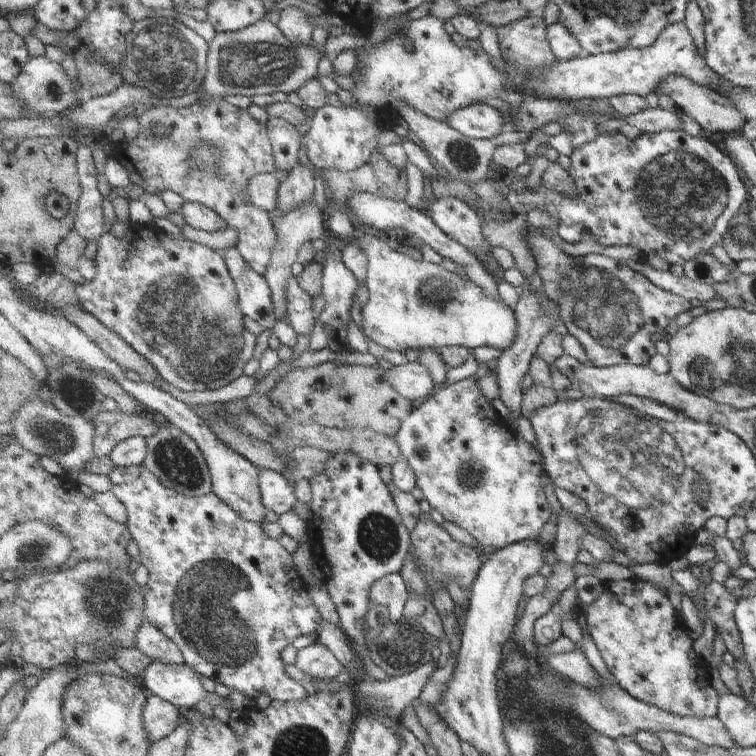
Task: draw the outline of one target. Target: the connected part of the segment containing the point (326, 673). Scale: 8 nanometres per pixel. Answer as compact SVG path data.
M321 642L311 644L296 654L297 668L319 680L337 678L341 672L345 672L345 664L339 662L335 653Z

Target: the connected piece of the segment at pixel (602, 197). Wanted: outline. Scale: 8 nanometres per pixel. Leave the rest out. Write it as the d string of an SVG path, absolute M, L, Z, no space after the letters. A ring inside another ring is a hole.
M664 130L656 133L640 134L634 140L628 140L623 134L619 132L607 134L605 132L599 133L593 142L587 144L581 144L571 151L569 154L570 166L567 170L567 174L573 180L573 186L577 190L575 196L563 196L551 188L547 188L545 183L541 183L537 188L529 188L527 182L518 181L513 183L509 187L506 200L511 204L513 211L516 214L522 214L529 212L530 209L539 209L541 212L547 212L547 214L553 214L558 218L557 233L561 239L569 244L575 244L575 242L581 242L585 236L589 236L593 241L597 242L599 246L633 246L637 248L642 254L642 259L649 254L655 254L659 256L663 262L667 262L670 266L682 265L685 260L691 260L691 256L695 254L701 254L701 252L711 252L713 244L722 244L721 236L724 234L725 227L727 226L727 219L730 219L733 214L737 215L739 211L743 210L746 206L745 196L748 196L747 190L745 190L746 183L740 181L739 170L735 168L735 164L729 160L729 156L725 152L721 151L713 143L704 140L700 137L693 137L679 130Z

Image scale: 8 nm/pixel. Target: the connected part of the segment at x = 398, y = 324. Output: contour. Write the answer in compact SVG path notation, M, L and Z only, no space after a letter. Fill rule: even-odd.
M370 231L356 235L360 248L367 258L366 286L369 297L362 307L362 331L369 340L387 350L423 350L424 348L442 349L443 347L465 347L469 350L489 346L495 350L509 350L515 342L517 332L516 310L509 308L503 299L493 300L473 282L463 280L457 272L449 272L443 266L429 261L417 261L397 249L394 241L372 236Z

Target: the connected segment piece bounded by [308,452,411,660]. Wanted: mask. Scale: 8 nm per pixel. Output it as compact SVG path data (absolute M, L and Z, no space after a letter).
M351 452L333 453L333 458L327 462L327 470L323 472L323 474L311 478L310 483L314 497L312 505L310 506L312 514L311 520L308 522L308 536L311 544L311 552L313 554L313 562L315 562L323 572L323 581L339 614L339 625L349 637L351 648L355 650L355 654L357 654L361 660L365 658L365 656L371 658L371 650L369 650L369 646L367 646L367 626L365 626L365 616L369 614L371 606L371 594L369 594L369 592L371 592L371 588L373 588L373 584L375 584L377 580L381 580L381 578L388 574L401 572L405 564L405 558L407 558L407 554L409 554L409 548L411 548L410 530L403 524L401 514L399 514L399 510L397 510L397 506L395 506L395 502L393 502L393 497L389 492L388 486L381 480L379 468L377 468L373 462L367 462L365 458L359 458L357 454L351 454Z

